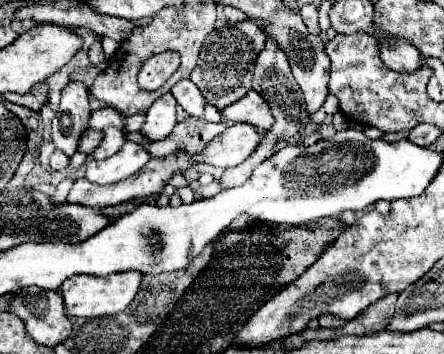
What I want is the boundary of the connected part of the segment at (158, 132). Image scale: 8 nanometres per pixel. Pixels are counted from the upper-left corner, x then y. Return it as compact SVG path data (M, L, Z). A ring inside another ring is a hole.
M164 93L158 97L146 113L146 123L142 125L142 133L154 141L164 139L176 125L176 99L172 93Z

